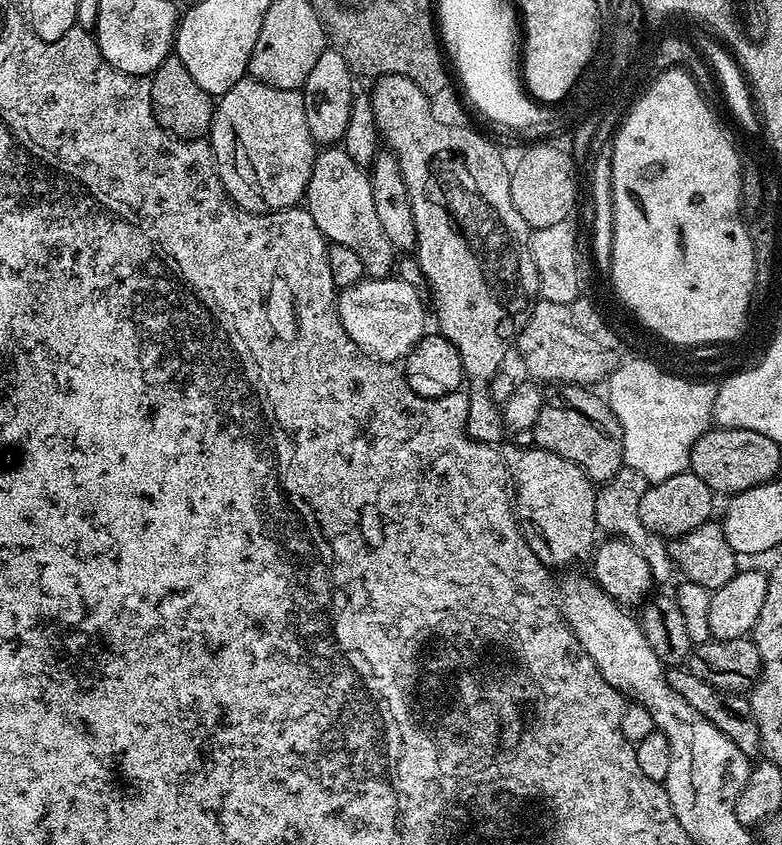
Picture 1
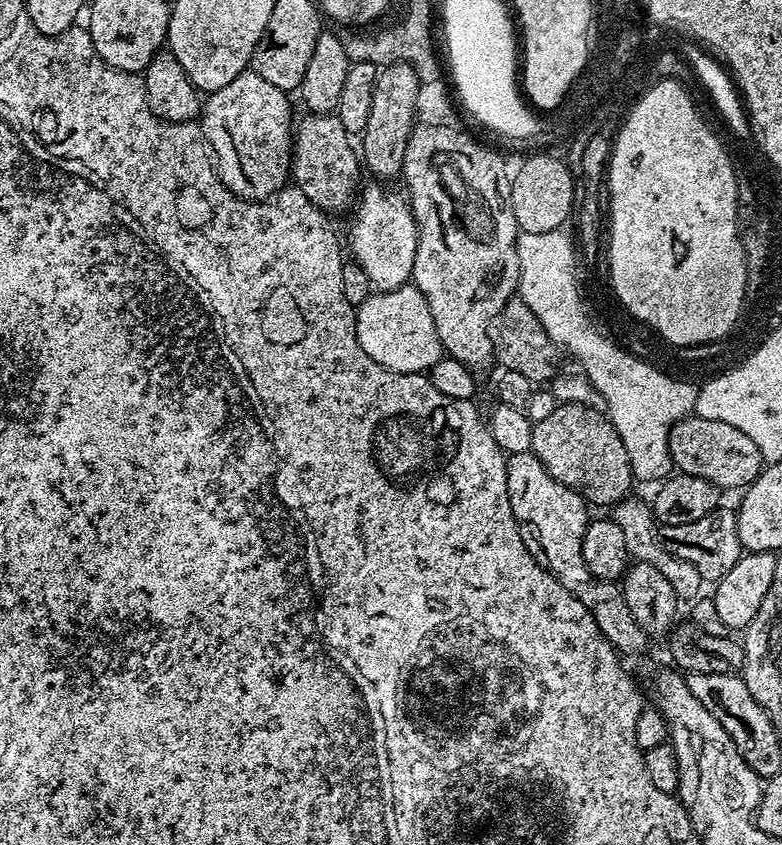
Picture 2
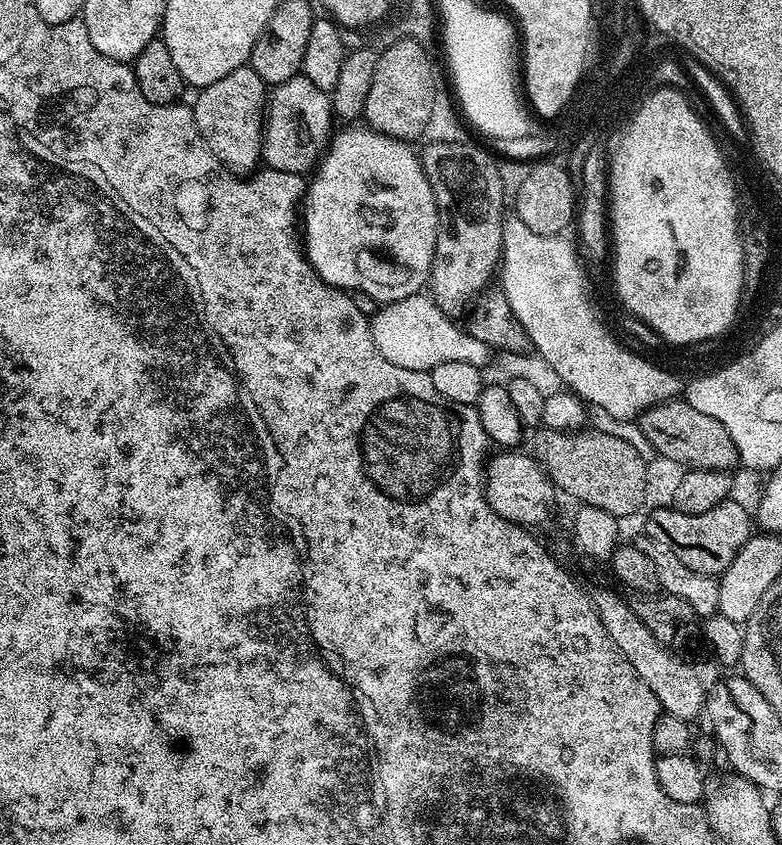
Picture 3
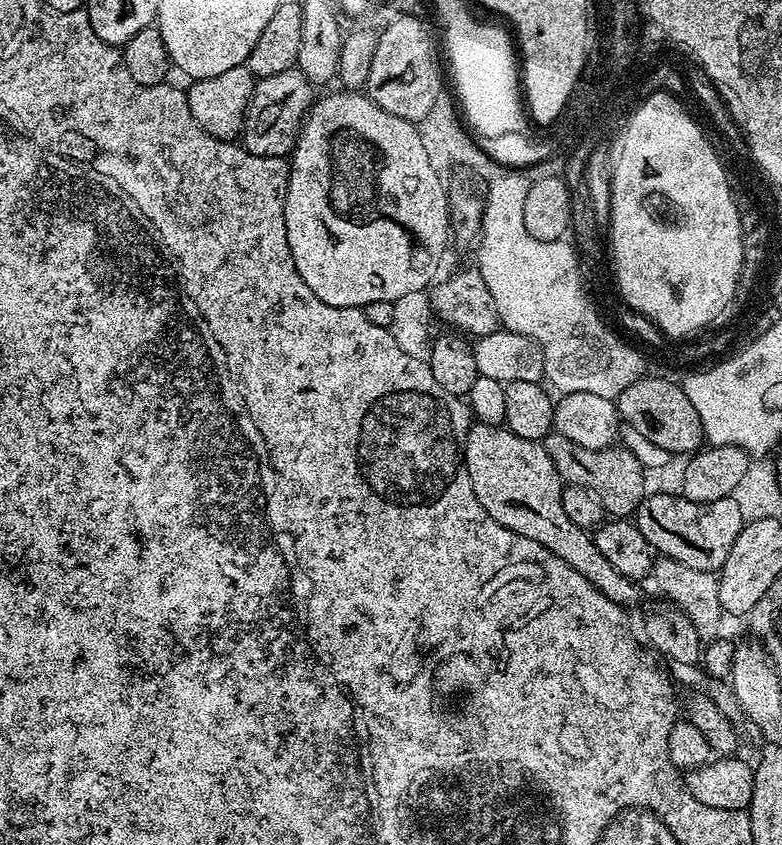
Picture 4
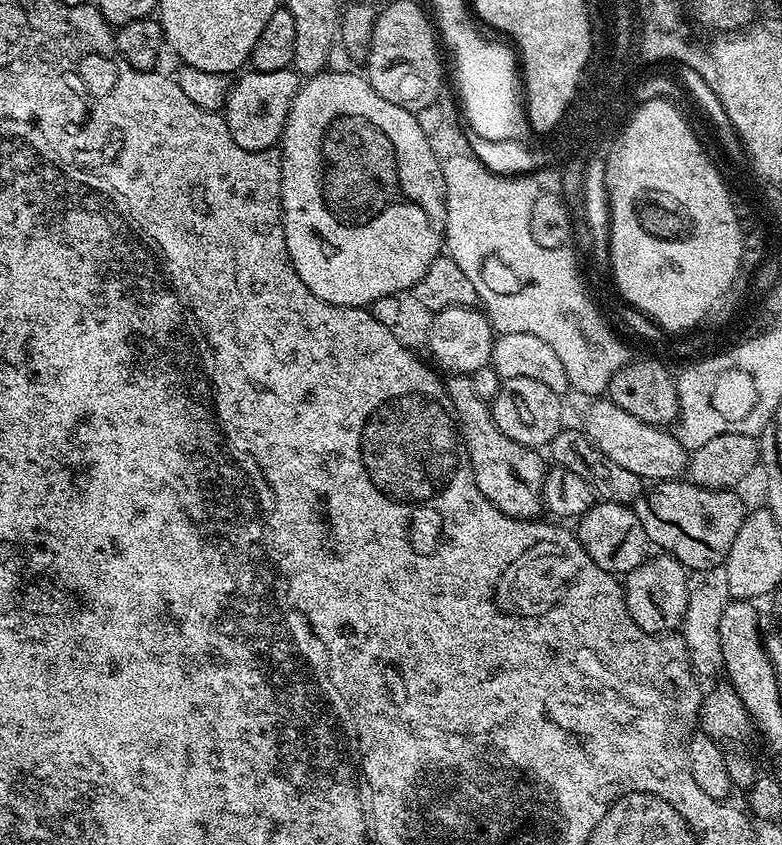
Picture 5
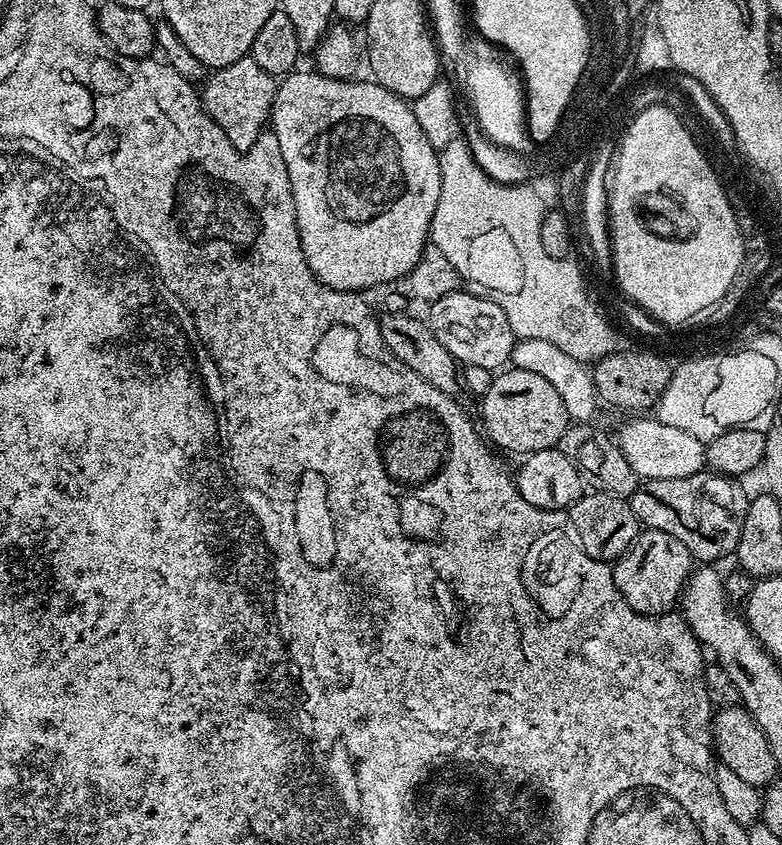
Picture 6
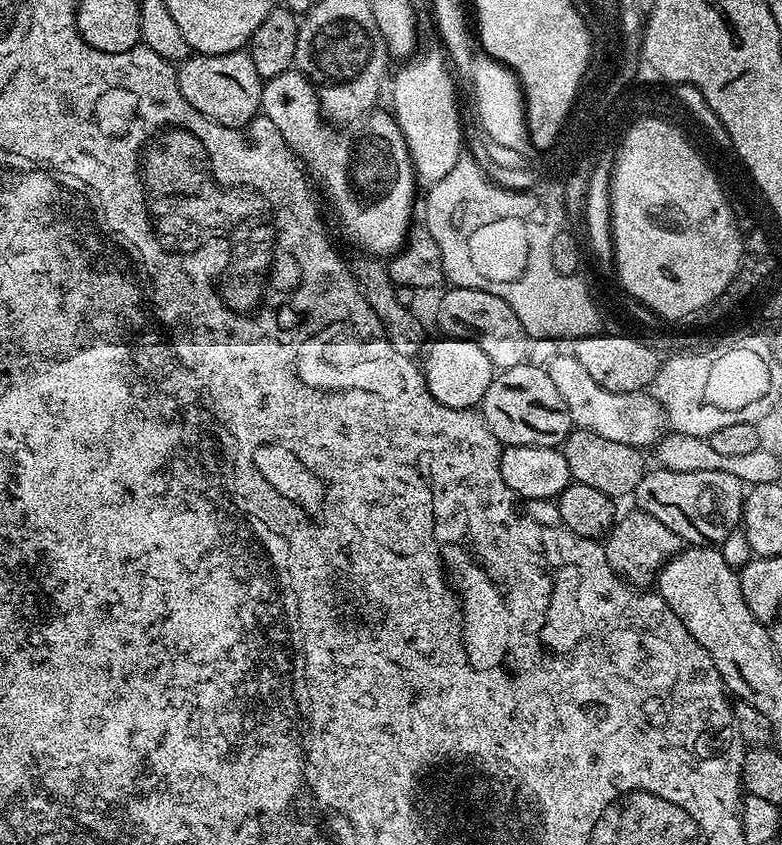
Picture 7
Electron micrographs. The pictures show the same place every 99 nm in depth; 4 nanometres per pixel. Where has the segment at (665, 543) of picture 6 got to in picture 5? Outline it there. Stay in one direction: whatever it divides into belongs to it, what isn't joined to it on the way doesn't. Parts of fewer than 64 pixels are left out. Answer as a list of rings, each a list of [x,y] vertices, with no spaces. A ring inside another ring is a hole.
[[[668,554],[649,557],[642,566],[625,575],[622,587],[627,612],[634,622],[647,633],[663,635],[679,629],[683,625],[689,604],[690,579],[684,565]]]

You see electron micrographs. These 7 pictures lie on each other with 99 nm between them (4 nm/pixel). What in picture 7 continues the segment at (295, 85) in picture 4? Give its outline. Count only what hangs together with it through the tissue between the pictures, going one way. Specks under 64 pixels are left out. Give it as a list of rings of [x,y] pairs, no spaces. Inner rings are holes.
[[[247,51],[213,56],[189,55],[187,60],[179,61],[176,81],[182,90],[182,98],[186,98],[194,110],[227,128],[243,129],[260,112],[264,80],[258,70],[254,70],[254,62]]]

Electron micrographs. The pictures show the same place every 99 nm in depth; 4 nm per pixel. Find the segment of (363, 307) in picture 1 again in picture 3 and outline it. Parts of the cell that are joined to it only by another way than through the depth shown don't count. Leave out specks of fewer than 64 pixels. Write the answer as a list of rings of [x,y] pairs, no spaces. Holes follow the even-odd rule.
[[[428,294],[385,303],[370,320],[374,346],[378,346],[390,362],[419,372],[431,373],[432,368],[442,366],[442,362],[470,362],[470,366],[487,369],[488,359],[494,356],[493,349],[486,342],[478,342],[478,338],[470,335],[461,325],[459,328],[452,319]]]

